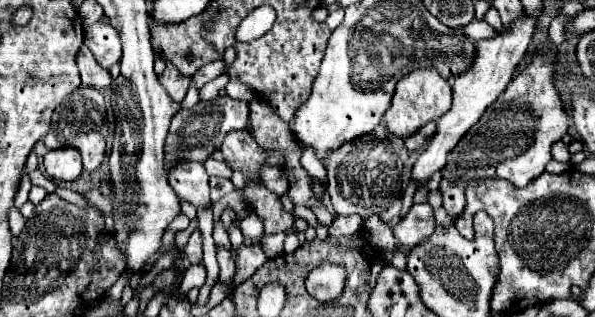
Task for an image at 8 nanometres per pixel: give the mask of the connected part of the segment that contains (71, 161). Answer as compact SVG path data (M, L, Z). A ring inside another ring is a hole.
M77 148L49 150L43 158L43 166L47 176L53 180L77 180L83 170L81 154Z

